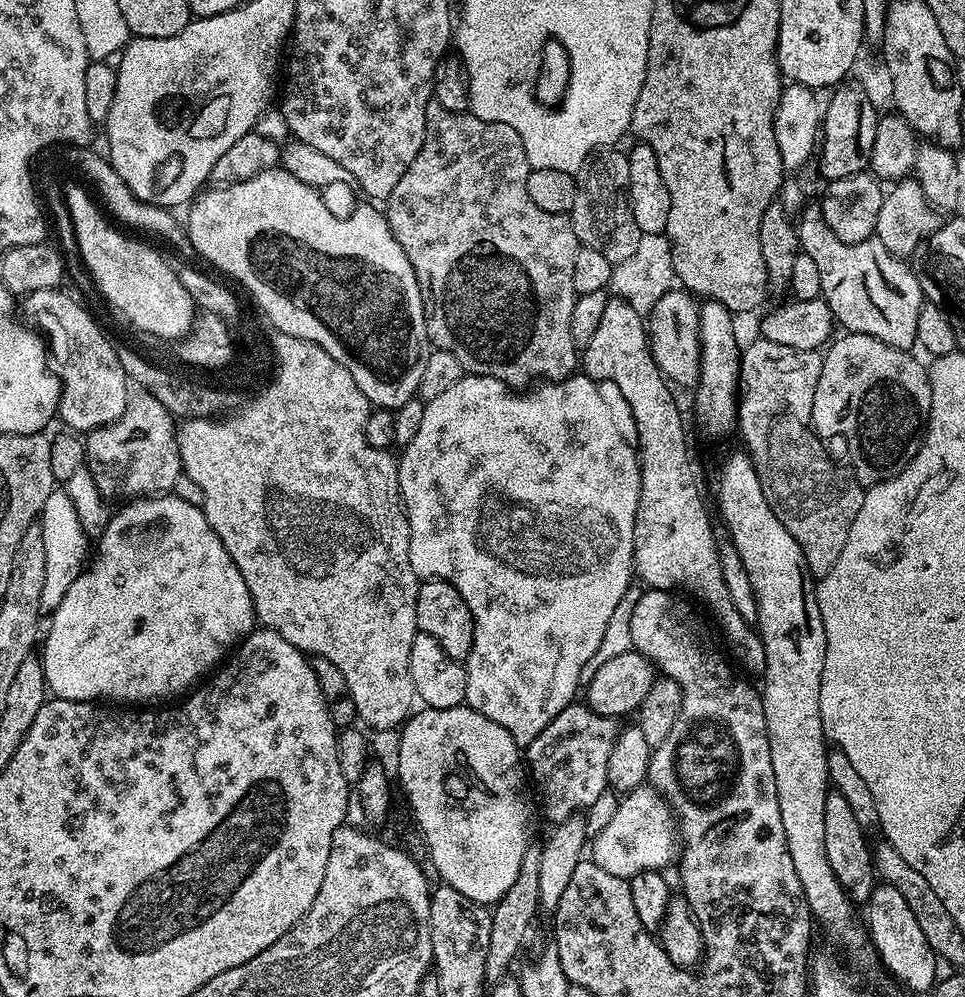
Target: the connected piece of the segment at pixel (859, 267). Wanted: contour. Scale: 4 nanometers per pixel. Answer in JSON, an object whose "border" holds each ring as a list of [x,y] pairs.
{"border":[[[809,203],[799,213],[795,226],[801,252],[810,254],[811,260],[818,265],[818,275],[822,281],[820,296],[830,306],[833,321],[839,327],[841,324],[844,327],[841,329],[845,333],[866,334],[895,348],[911,349],[916,344],[918,334],[918,310],[922,310],[922,306],[926,303],[924,291],[920,288],[915,271],[909,265],[907,268],[904,265],[907,263],[901,257],[890,254],[890,250],[886,250],[886,246],[882,246],[882,242],[875,238],[857,244],[842,242],[836,237],[834,230],[826,226],[826,218],[822,218],[819,203]]]}

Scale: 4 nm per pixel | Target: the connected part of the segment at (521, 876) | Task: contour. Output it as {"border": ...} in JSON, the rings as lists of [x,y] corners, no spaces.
{"border":[[[529,843],[526,854],[522,854],[522,866],[518,869],[518,878],[514,878],[514,886],[506,890],[506,894],[491,909],[490,922],[490,954],[486,956],[486,981],[503,980],[509,975],[512,963],[536,920],[536,912],[541,911],[538,898],[538,870],[542,863],[542,843]]]}

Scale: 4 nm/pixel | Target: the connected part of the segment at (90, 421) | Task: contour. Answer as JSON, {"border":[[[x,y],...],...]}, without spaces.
{"border":[[[51,288],[50,290],[36,290],[29,292],[23,297],[24,304],[22,300],[22,316],[24,312],[25,317],[23,316],[23,319],[25,320],[25,323],[28,324],[29,327],[36,329],[45,336],[49,349],[49,364],[51,366],[52,372],[57,378],[59,378],[61,385],[59,406],[57,408],[57,415],[59,416],[59,419],[62,418],[63,422],[65,423],[63,425],[68,427],[71,431],[89,432],[102,425],[112,424],[117,420],[117,418],[121,416],[130,399],[130,391],[128,392],[128,388],[130,389],[130,381],[124,372],[124,368],[122,368],[122,363],[120,363],[118,349],[115,346],[115,343],[112,344],[109,338],[104,334],[103,330],[97,323],[99,321],[95,318],[95,315],[91,314],[91,312],[86,309],[81,301],[78,301],[74,296],[73,298],[70,295],[64,293],[64,290],[60,288]]]}

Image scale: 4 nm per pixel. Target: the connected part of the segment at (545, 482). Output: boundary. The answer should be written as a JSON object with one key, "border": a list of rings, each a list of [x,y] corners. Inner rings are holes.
{"border":[[[464,374],[448,390],[425,403],[422,426],[418,426],[418,434],[414,434],[414,438],[409,444],[403,445],[401,452],[404,453],[399,453],[398,456],[400,465],[398,482],[400,483],[400,498],[404,502],[404,512],[408,516],[408,525],[410,526],[410,566],[414,570],[417,580],[421,582],[426,580],[450,582],[456,587],[458,594],[462,594],[462,598],[466,598],[466,606],[470,606],[470,614],[474,622],[474,642],[466,661],[468,670],[468,681],[466,682],[467,707],[473,708],[475,712],[486,718],[490,718],[490,722],[498,722],[498,726],[502,726],[502,730],[506,730],[510,734],[510,738],[514,738],[516,744],[526,746],[530,742],[534,742],[534,738],[538,738],[538,734],[542,734],[542,730],[546,730],[546,726],[550,726],[550,722],[554,722],[554,718],[558,714],[562,714],[562,710],[566,710],[566,706],[577,699],[576,691],[579,688],[581,691],[582,688],[580,679],[582,670],[586,666],[586,662],[590,662],[590,658],[594,658],[594,654],[598,654],[598,646],[602,646],[602,638],[606,634],[606,625],[610,623],[614,609],[617,608],[618,602],[622,602],[622,594],[626,594],[626,590],[633,587],[634,584],[636,566],[634,562],[634,522],[638,514],[638,498],[640,497],[640,439],[634,422],[634,414],[626,402],[626,398],[622,398],[622,390],[618,390],[618,386],[614,386],[614,382],[609,380],[602,380],[597,383],[589,376],[573,374],[567,376],[565,380],[540,382],[527,390],[513,390],[498,378]]]}

